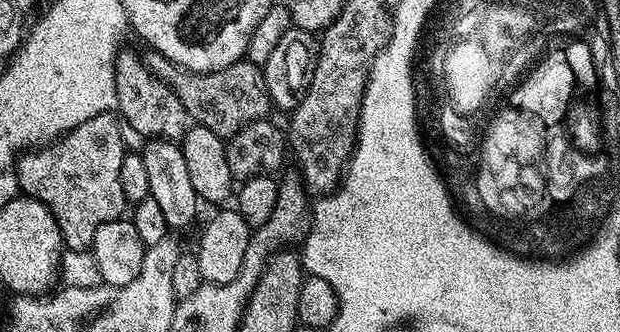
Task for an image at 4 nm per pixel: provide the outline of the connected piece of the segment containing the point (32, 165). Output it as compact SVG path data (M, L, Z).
M104 112L95 118L87 118L87 122L75 126L64 136L36 150L22 151L17 157L17 183L20 191L43 202L43 206L51 210L61 231L61 243L66 249L92 249L95 230L126 215L127 201L123 194L123 186L119 182L119 166L123 166L123 158L127 151L125 140L121 137L121 128L123 129L122 121L114 113Z

